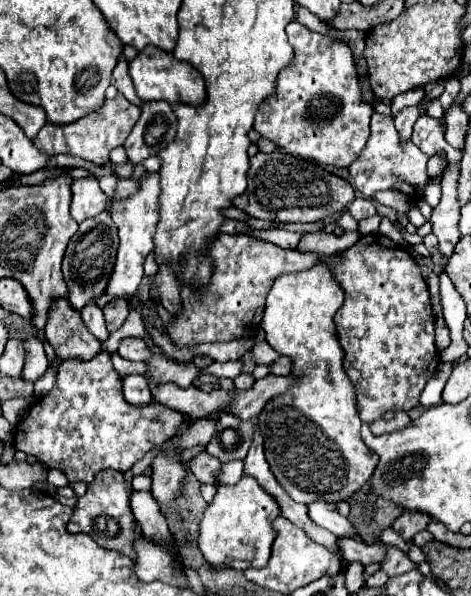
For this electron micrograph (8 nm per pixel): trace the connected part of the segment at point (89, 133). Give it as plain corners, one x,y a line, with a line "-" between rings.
118,93
114,99
106,99
106,103
98,111
94,111
94,115
86,115
86,119
78,119
78,123
72,123
70,127
46,127
44,125
32,143
42,153
46,151
46,155
50,157
58,153
66,153
66,155
82,157
94,165
106,165
110,163
108,153
126,141
138,117
140,117
140,107
132,105
122,93

